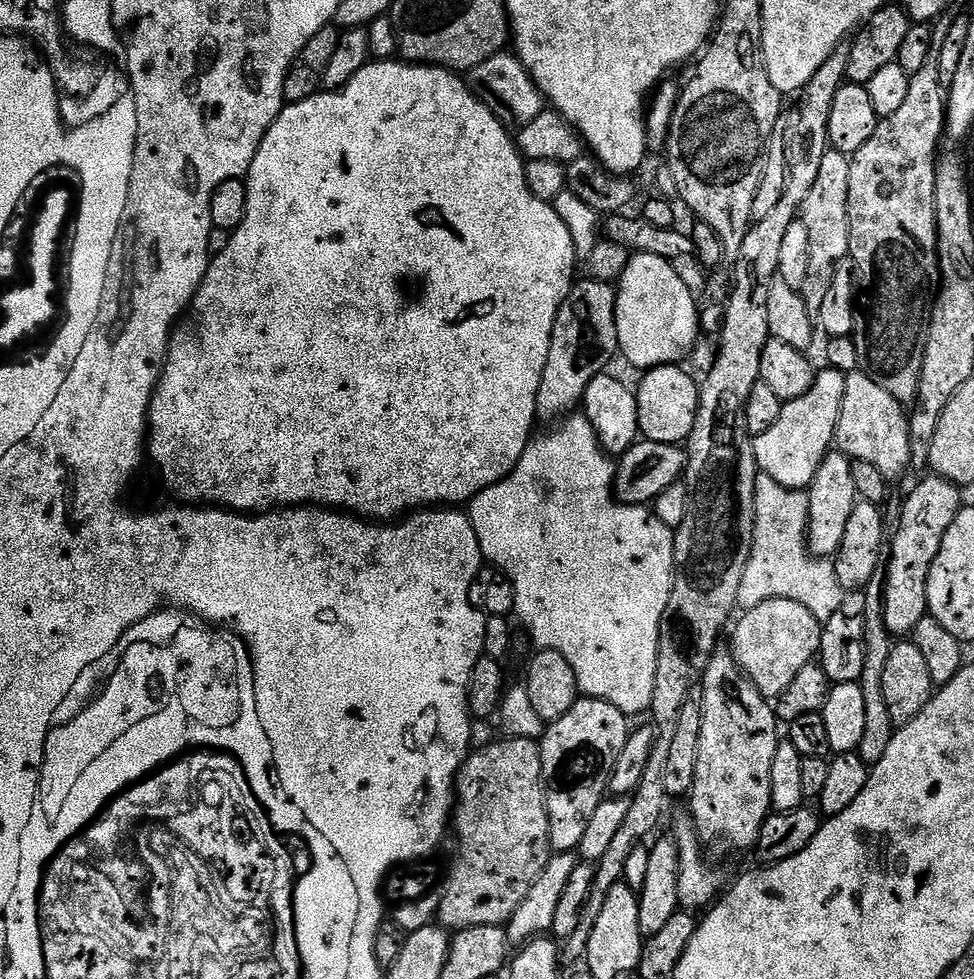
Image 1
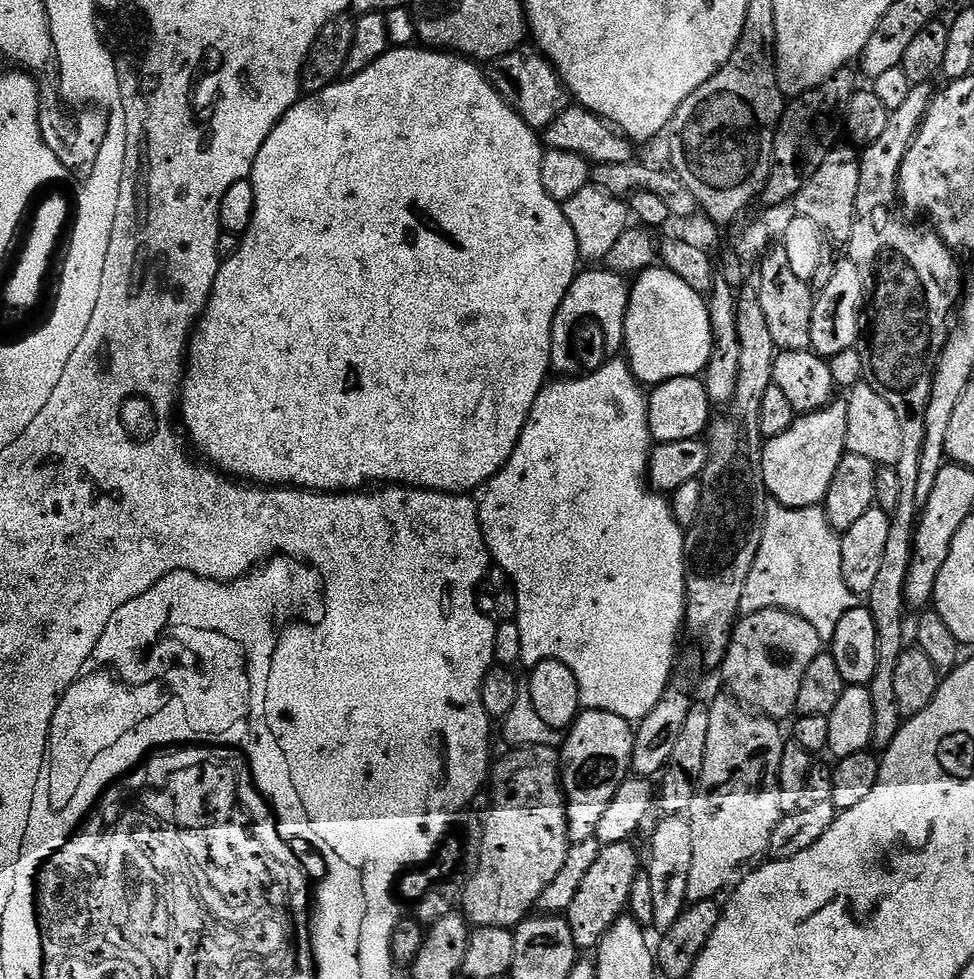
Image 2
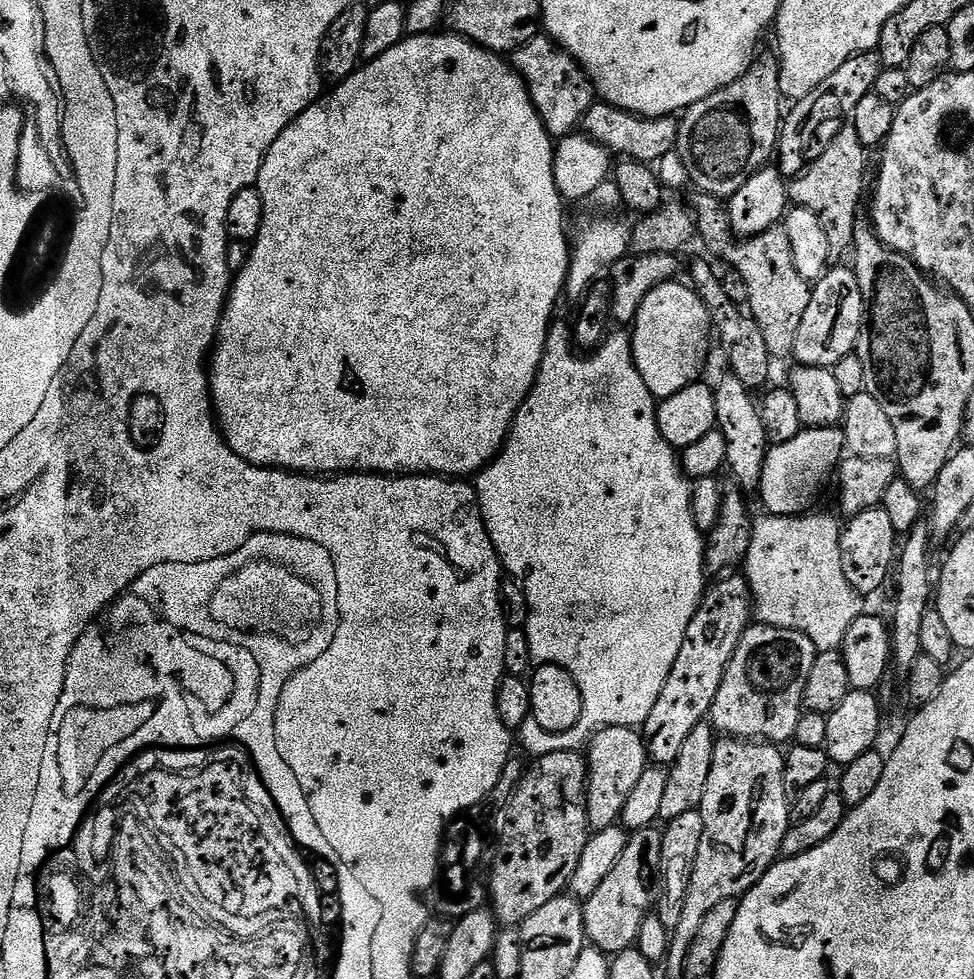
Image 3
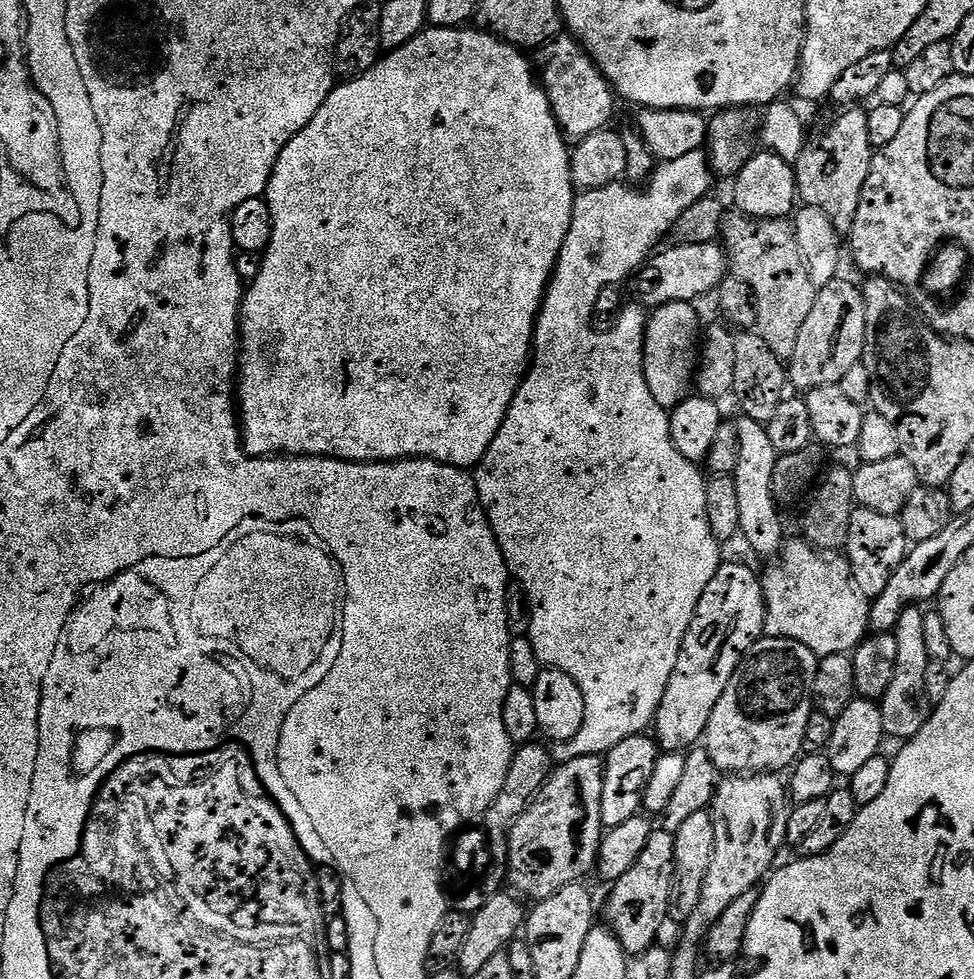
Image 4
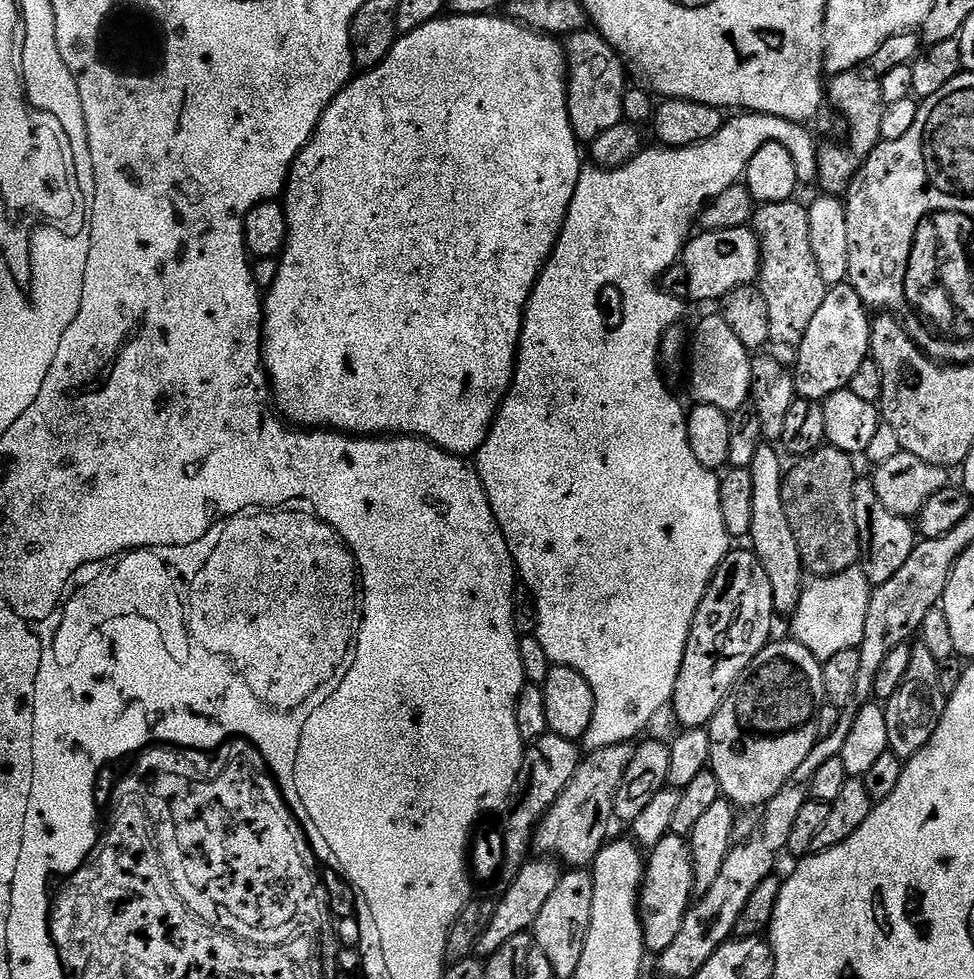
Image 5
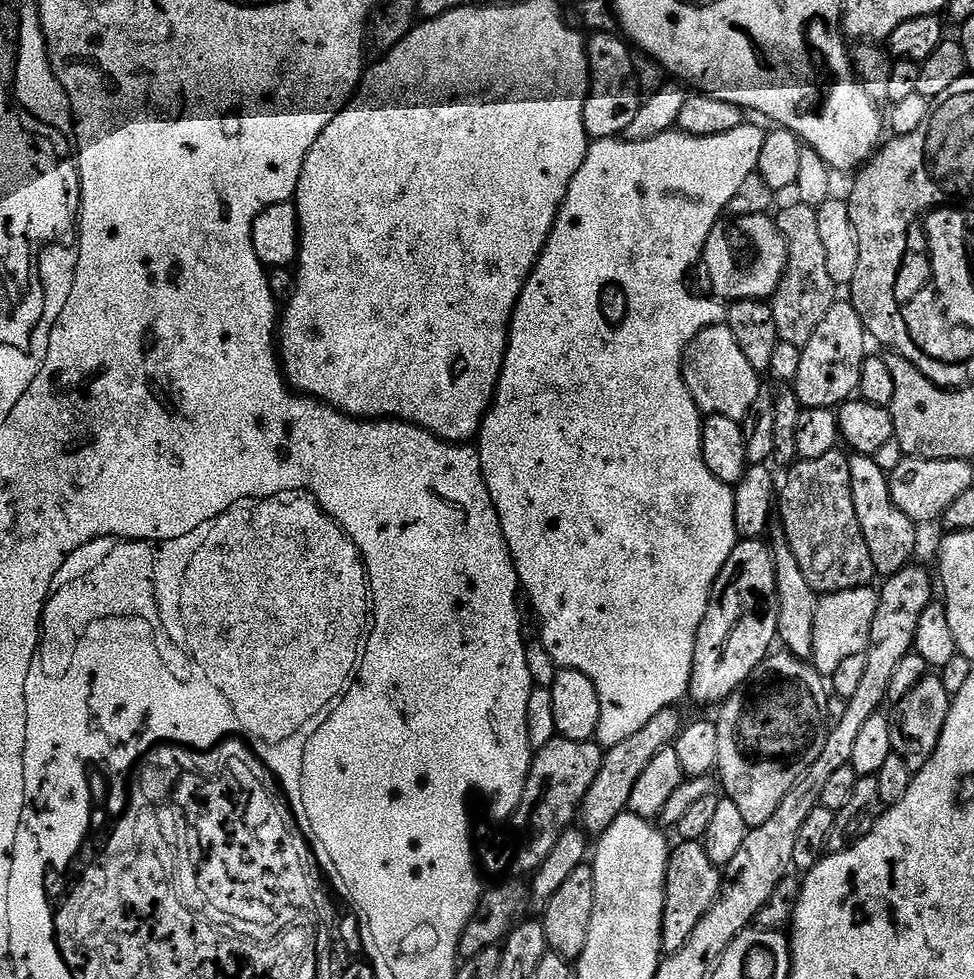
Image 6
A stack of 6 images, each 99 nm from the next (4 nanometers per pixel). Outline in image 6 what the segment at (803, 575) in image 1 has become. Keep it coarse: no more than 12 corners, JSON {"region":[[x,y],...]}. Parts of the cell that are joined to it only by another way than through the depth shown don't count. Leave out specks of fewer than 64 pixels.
{"region":[[879,591],[821,595],[811,665],[825,678],[867,652]]}

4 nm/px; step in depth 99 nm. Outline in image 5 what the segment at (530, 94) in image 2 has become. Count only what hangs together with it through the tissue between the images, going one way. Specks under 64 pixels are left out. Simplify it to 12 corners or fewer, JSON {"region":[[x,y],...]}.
{"region":[[595,30],[563,41],[577,141],[624,120],[626,61]]}

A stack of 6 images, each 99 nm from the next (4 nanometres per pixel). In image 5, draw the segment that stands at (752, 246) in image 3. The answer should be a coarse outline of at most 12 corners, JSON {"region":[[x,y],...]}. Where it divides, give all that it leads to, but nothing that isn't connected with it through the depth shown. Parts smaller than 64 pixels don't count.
{"region":[[760,204],[758,287],[771,343],[795,349],[829,285],[807,207]]}

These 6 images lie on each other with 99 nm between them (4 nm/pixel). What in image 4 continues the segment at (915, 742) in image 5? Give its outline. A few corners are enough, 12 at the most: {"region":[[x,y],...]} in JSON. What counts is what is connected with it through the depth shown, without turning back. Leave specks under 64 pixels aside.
{"region":[[925,609],[898,618],[894,678],[879,701],[885,737],[926,726]]}

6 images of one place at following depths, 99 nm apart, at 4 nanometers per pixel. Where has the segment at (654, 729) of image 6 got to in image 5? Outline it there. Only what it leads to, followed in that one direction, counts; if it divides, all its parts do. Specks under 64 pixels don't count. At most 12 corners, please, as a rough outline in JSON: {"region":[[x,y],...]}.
{"region":[[631,743],[589,751],[534,848],[587,869],[609,839]]}

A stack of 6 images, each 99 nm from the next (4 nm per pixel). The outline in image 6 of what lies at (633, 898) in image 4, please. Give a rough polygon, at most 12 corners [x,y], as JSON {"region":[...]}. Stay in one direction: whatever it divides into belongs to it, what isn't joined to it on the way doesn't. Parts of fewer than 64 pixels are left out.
{"region":[[703,843],[668,857],[660,943],[682,950],[716,901],[721,869]]}

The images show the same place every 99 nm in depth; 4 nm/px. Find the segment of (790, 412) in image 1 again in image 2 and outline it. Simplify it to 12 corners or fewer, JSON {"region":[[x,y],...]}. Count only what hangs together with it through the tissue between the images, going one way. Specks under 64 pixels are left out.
{"region":[[847,401],[799,415],[763,445],[761,485],[823,503],[846,455]]}

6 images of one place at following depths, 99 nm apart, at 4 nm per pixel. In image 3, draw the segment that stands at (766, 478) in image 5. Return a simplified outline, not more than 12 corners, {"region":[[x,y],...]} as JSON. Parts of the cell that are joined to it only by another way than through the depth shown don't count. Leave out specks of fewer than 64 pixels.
{"region":[[731,372],[715,385],[727,471],[755,493],[768,435],[753,393]]}

